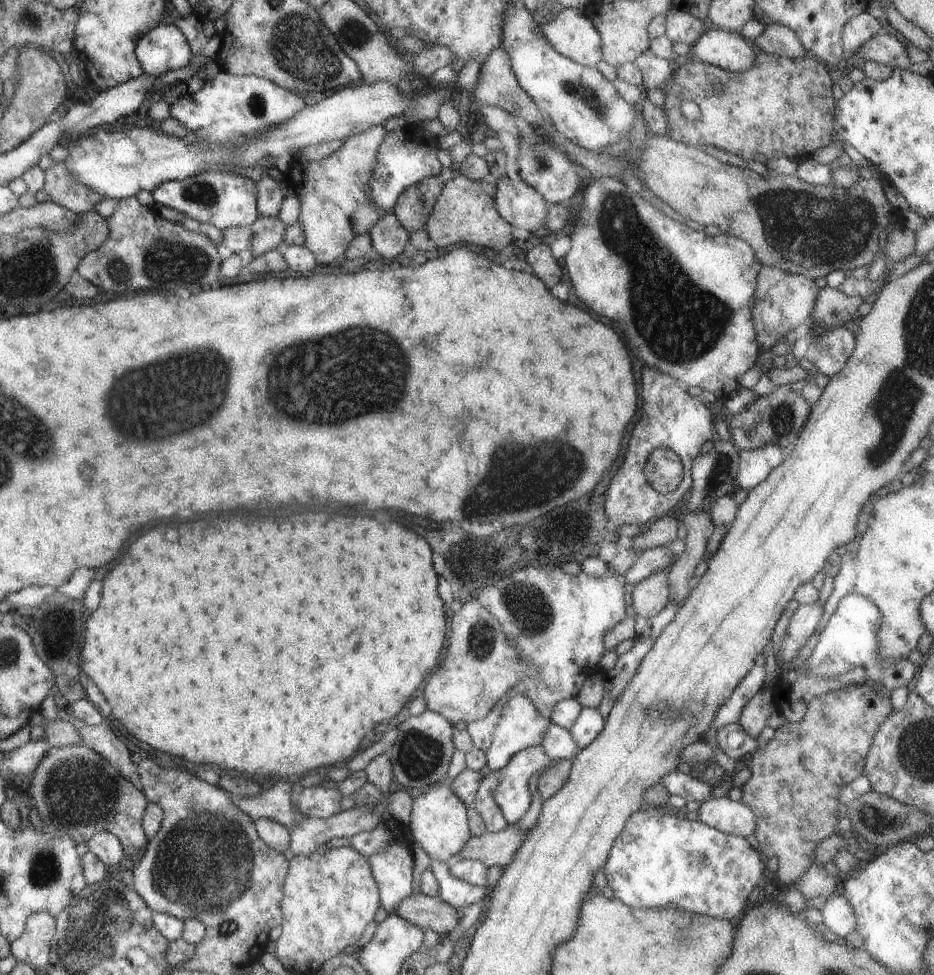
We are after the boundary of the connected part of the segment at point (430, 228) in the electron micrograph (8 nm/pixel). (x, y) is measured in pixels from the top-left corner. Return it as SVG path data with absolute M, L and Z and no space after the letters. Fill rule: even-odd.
M457 175L444 183L424 225L425 233L436 248L456 243L470 243L496 252L513 240L510 225L497 215L493 204L496 184L485 180L473 181Z

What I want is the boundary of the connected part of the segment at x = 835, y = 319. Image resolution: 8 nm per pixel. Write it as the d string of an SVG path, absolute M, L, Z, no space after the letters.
M827 285L819 289L807 322L809 330L813 332L812 340L827 330L844 327L863 302L863 297L846 296Z

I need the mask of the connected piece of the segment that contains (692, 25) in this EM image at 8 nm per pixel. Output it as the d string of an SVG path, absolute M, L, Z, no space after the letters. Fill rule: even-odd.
M685 12L668 13L664 24L664 36L673 44L691 46L704 30L701 20Z

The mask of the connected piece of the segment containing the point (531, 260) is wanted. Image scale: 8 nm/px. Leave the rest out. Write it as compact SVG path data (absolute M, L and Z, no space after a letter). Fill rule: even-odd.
M546 243L533 246L523 257L523 260L533 268L533 274L543 280L547 288L553 288L561 281L561 266L550 254L550 248Z

